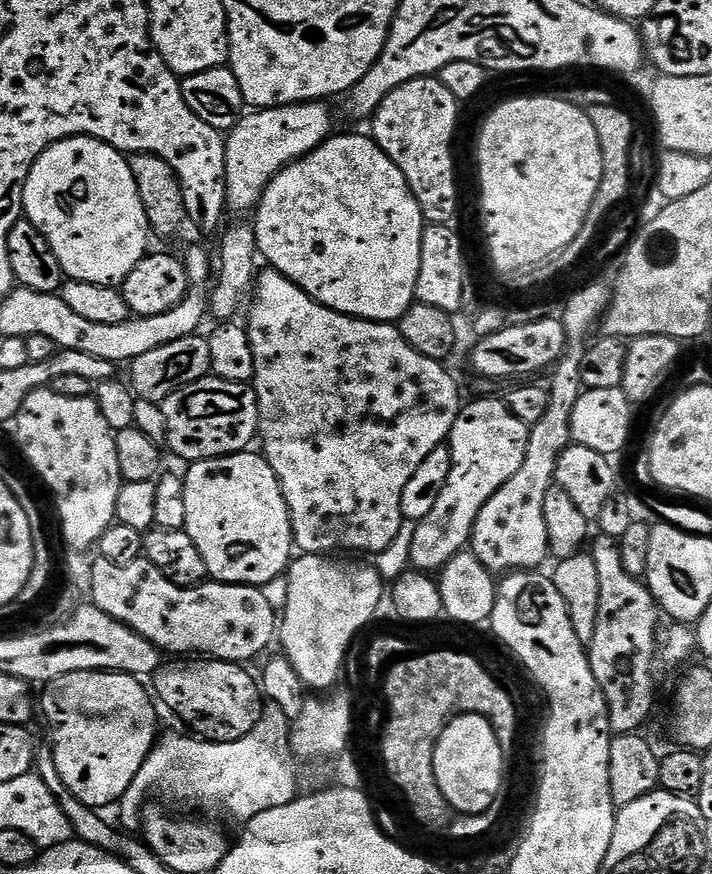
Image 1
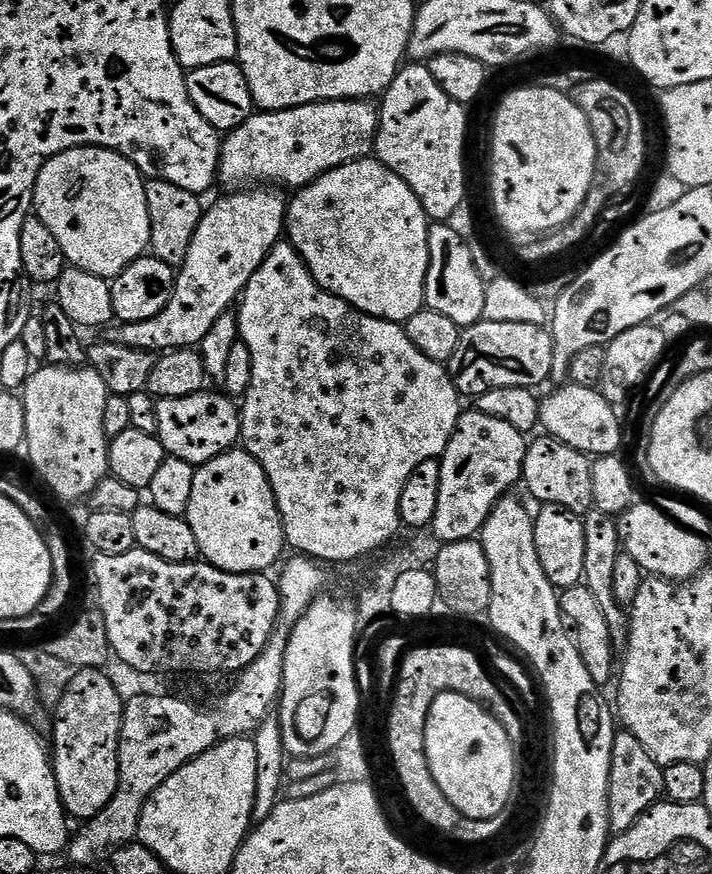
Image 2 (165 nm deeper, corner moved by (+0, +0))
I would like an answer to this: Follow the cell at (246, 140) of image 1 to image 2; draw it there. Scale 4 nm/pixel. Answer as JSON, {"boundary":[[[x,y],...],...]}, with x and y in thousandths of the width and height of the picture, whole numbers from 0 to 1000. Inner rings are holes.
{"boundary":[[[354,213],[315,222],[320,224],[294,237],[272,263],[272,272],[267,272],[267,286],[261,286],[261,300],[247,312],[247,331],[233,355],[205,368],[169,371],[167,392],[209,405],[279,396],[295,382],[295,373],[341,340],[344,327],[382,283],[395,278],[404,235],[388,220],[376,213]]]}

